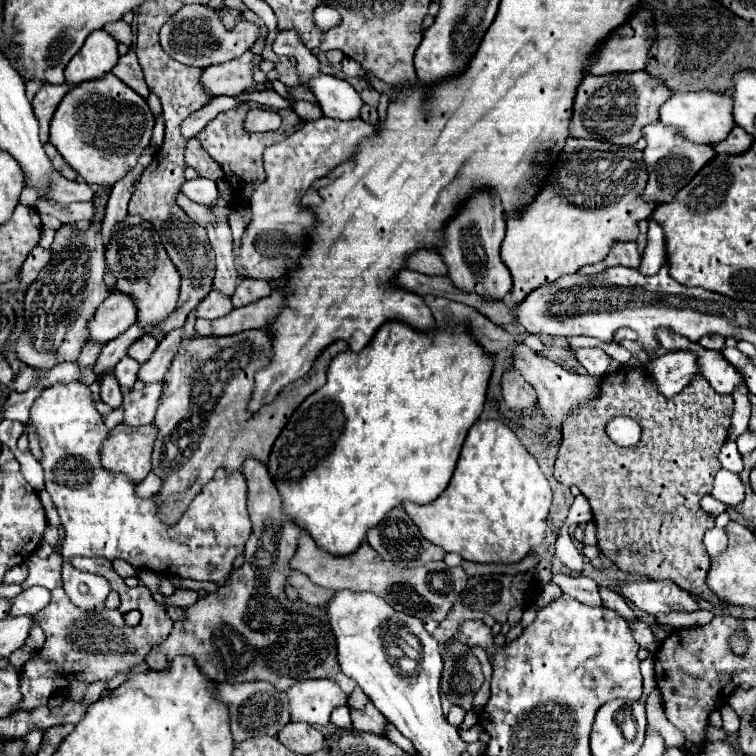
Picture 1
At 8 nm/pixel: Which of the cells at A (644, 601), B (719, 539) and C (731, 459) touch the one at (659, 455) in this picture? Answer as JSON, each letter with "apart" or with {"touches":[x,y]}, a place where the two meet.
{"A":{"touches":[677,586]},"B":{"touches":[704,544]},"C":{"touches":[719,453]}}

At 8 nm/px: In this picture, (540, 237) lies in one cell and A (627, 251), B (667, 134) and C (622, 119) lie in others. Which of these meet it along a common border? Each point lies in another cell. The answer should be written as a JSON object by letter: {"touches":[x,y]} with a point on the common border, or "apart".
{"A":{"touches":[608,254]},"B":{"touches":[647,180]},"C":{"touches":[602,140]}}

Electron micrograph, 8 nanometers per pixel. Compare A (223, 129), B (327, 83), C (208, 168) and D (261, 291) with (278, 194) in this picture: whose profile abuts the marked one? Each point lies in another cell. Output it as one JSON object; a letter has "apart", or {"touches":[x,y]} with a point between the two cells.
{"A":{"touches":[279,141]},"B":{"touches":[340,118]},"C":"apart","D":{"touches":[255,278]}}

